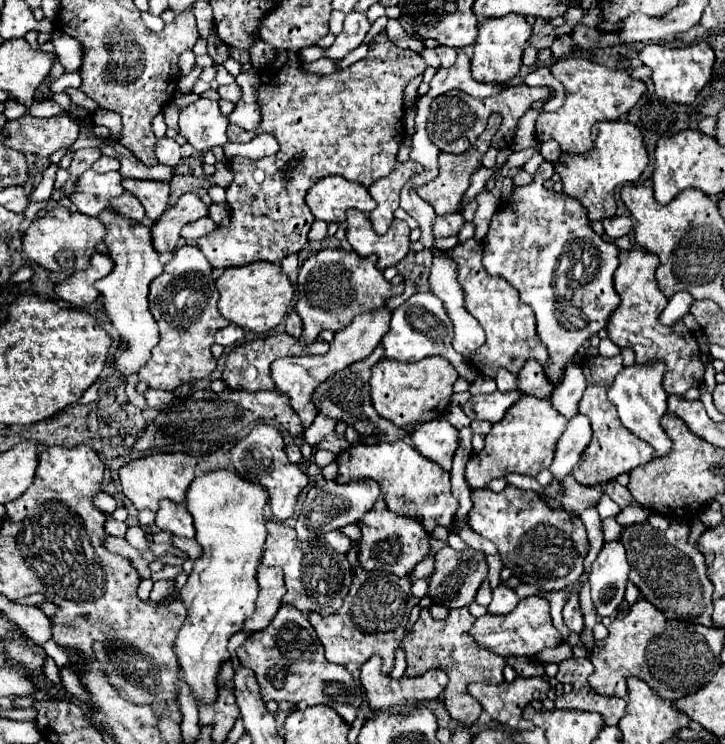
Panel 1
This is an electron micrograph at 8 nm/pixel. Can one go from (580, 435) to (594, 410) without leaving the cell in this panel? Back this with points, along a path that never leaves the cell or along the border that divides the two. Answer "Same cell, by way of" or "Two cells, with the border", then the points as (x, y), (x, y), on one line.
Two cells, with the border (572, 474), (573, 468), (579, 464), (584, 449), (590, 444), (593, 433), (588, 417), (579, 414)

